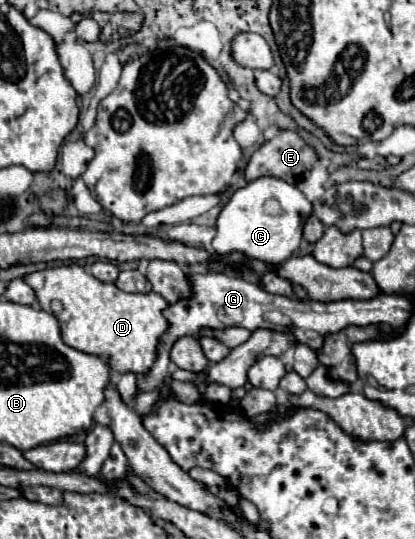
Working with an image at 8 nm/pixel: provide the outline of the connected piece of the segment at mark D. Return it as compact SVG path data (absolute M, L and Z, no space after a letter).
M77 264L31 272L25 274L23 280L35 290L41 308L49 308L51 300L59 300L63 304L63 310L57 314L57 322L63 342L71 348L109 358L111 370L119 374L129 370L145 374L153 366L159 336L169 328L169 322L161 314L163 308L167 308L167 300L159 294L121 292L115 284L97 280Z

